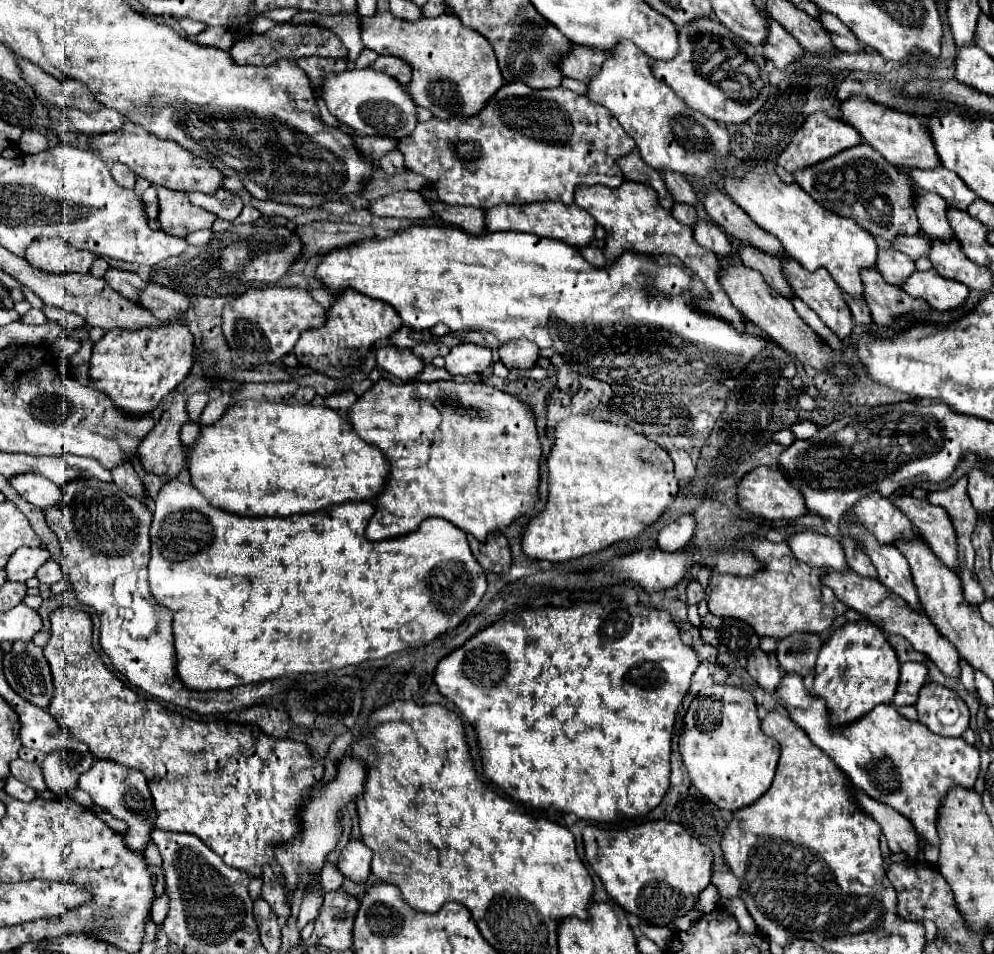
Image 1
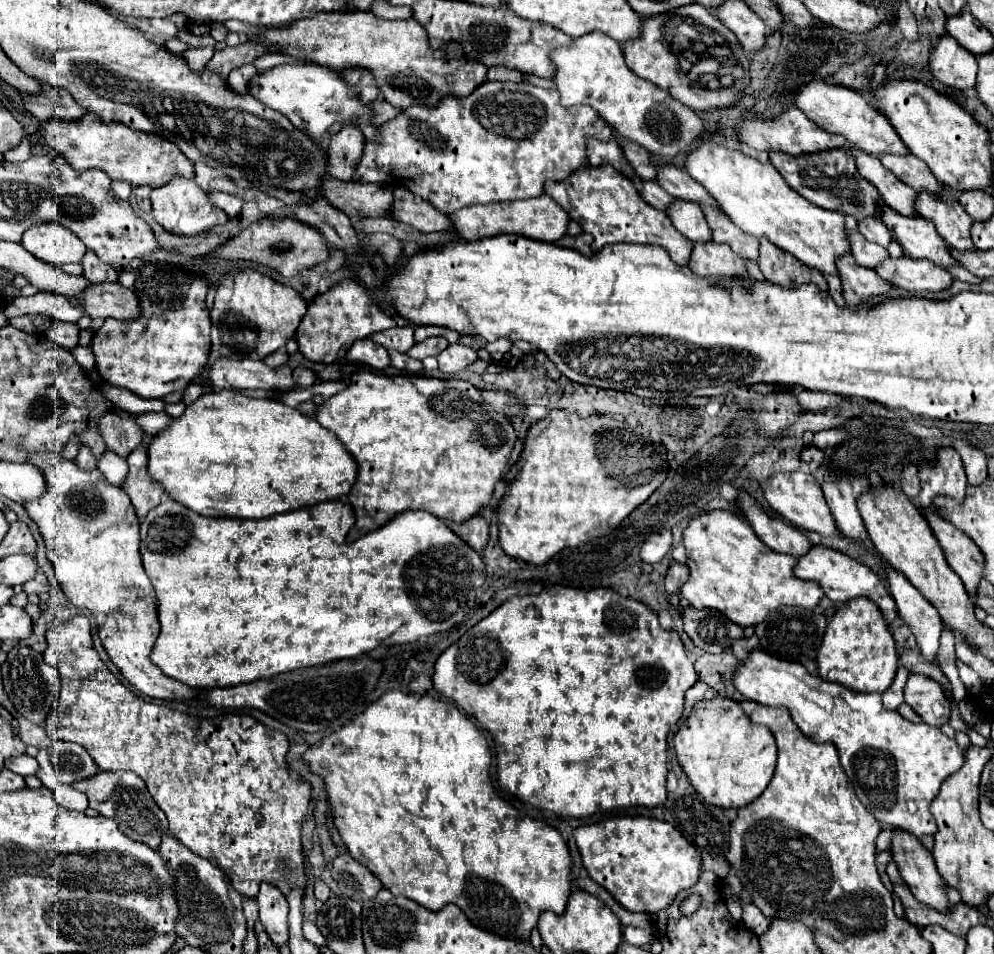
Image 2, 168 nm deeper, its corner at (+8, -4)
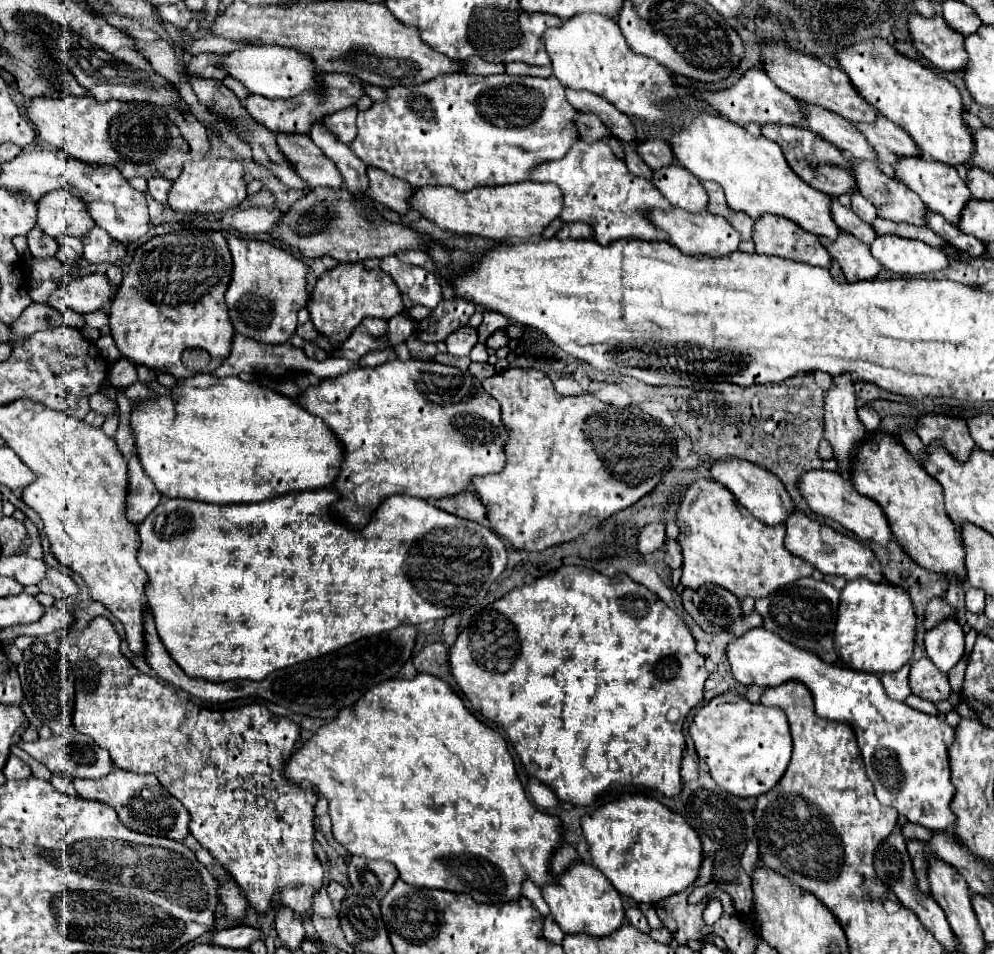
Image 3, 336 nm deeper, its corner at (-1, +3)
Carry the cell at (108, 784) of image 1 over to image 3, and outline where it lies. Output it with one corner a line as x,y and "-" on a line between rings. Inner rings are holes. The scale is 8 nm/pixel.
114,768
108,776
98,778
98,780
76,778
74,786
76,786
76,792
82,798
90,798
90,800
110,804
118,812
122,824
130,830
136,830
136,832
142,832
142,834
172,838
172,840
178,840
178,842
182,842
190,834
190,830
188,830
188,822
190,822
188,810
182,806
180,800
170,798
170,794
160,786
160,782
152,774
142,776
142,774
132,774
132,772

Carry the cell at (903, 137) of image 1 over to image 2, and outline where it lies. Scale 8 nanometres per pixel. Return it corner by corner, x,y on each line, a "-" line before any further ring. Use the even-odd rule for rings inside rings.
813,79
805,87
801,87
799,95
795,97
795,105
801,111
805,111
805,115
813,123
817,123
821,129
835,133
835,135
843,135
857,149
861,149
873,157
881,157
887,153
891,153
891,155
909,153
909,149
905,147
905,143
897,135
897,131
889,123
889,119
885,119
885,115
879,113
879,109
875,109
861,93
857,93
853,89
847,89
841,85
831,85
823,79

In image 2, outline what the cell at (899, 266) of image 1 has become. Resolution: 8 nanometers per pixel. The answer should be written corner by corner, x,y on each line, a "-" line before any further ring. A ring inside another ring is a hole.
859,231
849,233
849,241
851,241
851,255
863,267
877,269
877,265
883,263
889,257
889,253
887,253
885,247
875,245
875,243
869,243

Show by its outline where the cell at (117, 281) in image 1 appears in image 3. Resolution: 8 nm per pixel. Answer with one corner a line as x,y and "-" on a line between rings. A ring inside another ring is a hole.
94,226
82,238
84,244
84,258
90,264
120,264
126,258
126,246
118,244
118,240
110,238
108,232

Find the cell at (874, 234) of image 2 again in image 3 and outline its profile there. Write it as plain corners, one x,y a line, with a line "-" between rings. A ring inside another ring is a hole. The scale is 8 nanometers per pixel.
854,192
852,194
852,210
856,216
860,216
864,222
872,222
876,218
876,210
874,206
860,194
860,192

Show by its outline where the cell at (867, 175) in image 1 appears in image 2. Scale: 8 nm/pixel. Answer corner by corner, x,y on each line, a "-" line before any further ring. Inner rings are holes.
829,149
799,157
791,157
785,153
771,153
769,159
775,165
775,169
783,175
783,179
789,183
789,187
795,189
809,203
829,211
841,211
845,215
853,215
857,221
877,217
877,203
881,203
881,195
877,187
869,185
869,181
859,175
851,151

